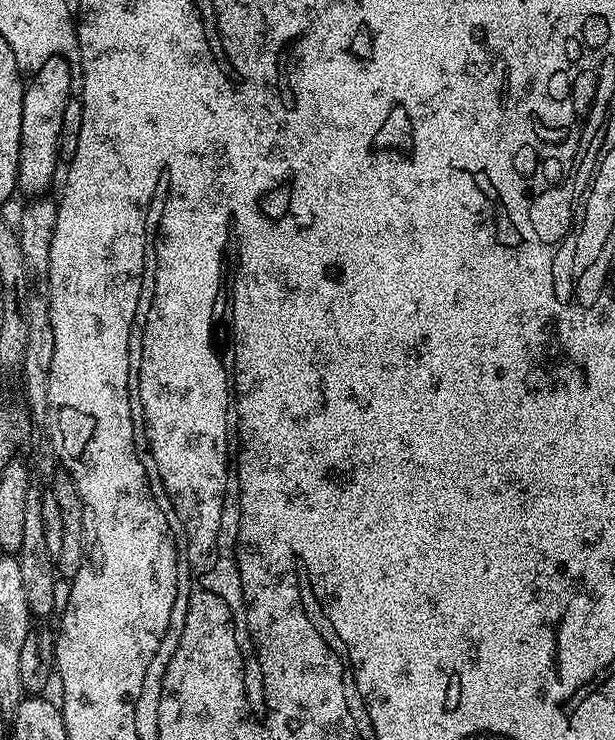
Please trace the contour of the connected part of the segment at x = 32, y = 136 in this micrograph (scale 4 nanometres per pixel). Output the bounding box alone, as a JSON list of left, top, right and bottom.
[16,56,74,198]

